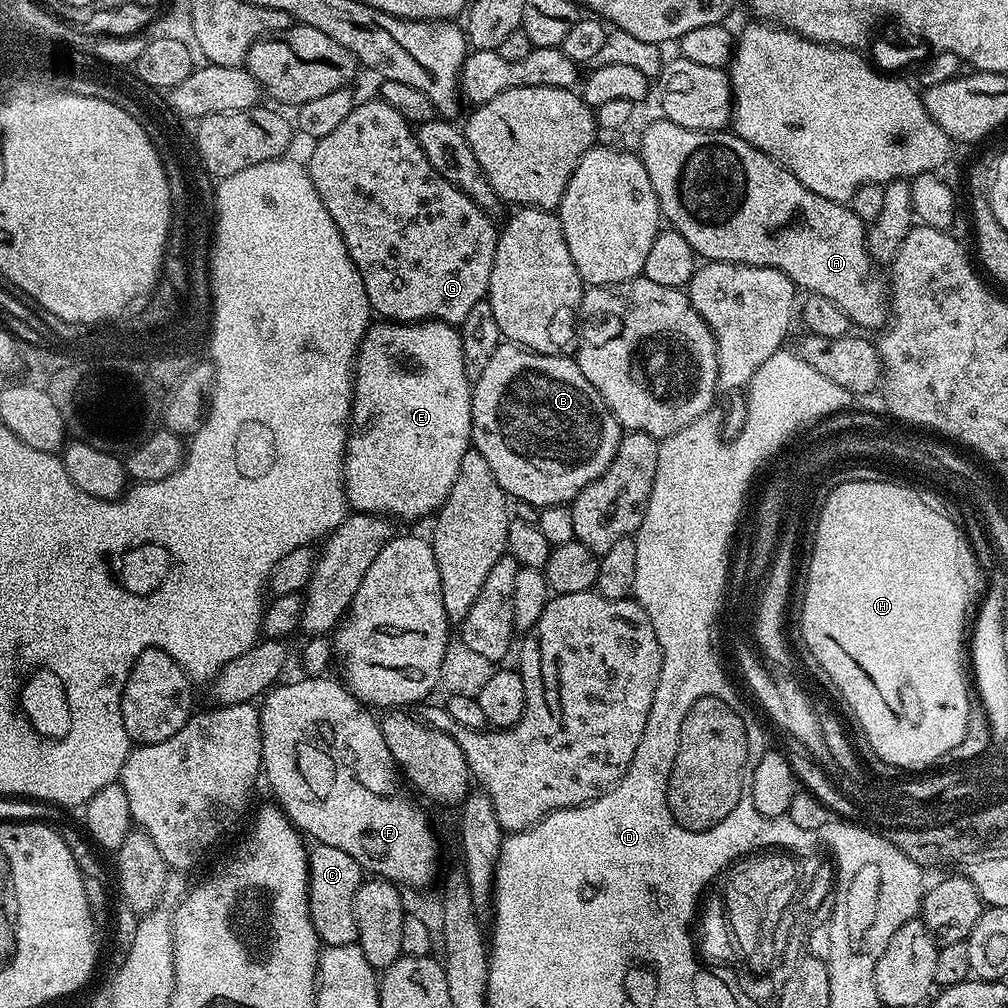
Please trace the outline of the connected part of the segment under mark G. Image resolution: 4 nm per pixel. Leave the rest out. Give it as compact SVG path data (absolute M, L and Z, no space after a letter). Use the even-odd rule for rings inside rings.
M373 98L373 100L366 101L365 104L357 103L350 110L350 114L346 114L346 119L331 134L326 134L311 146L313 147L312 153L309 154L308 160L306 159L308 177L310 182L314 182L314 190L318 190L318 198L322 198L322 206L326 206L330 218L334 218L334 226L338 226L338 230L346 242L346 250L362 278L362 286L366 286L369 309L375 315L376 312L380 315L377 317L388 322L415 324L422 320L441 320L447 324L459 326L462 318L466 318L467 312L479 300L485 299L488 294L490 270L494 266L494 250L498 235L497 225L492 225L491 218L493 217L476 205L462 189L452 185L434 170L416 139L413 125L409 124L406 118L402 118L402 114L398 114L398 110L394 110L394 106L386 106L386 102L382 99Z

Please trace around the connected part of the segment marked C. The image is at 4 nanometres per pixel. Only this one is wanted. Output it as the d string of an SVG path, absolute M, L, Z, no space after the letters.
M313 843L308 848L308 909L310 922L321 945L352 946L357 943L358 926L354 922L354 894L362 879L360 864L338 850L338 846Z

